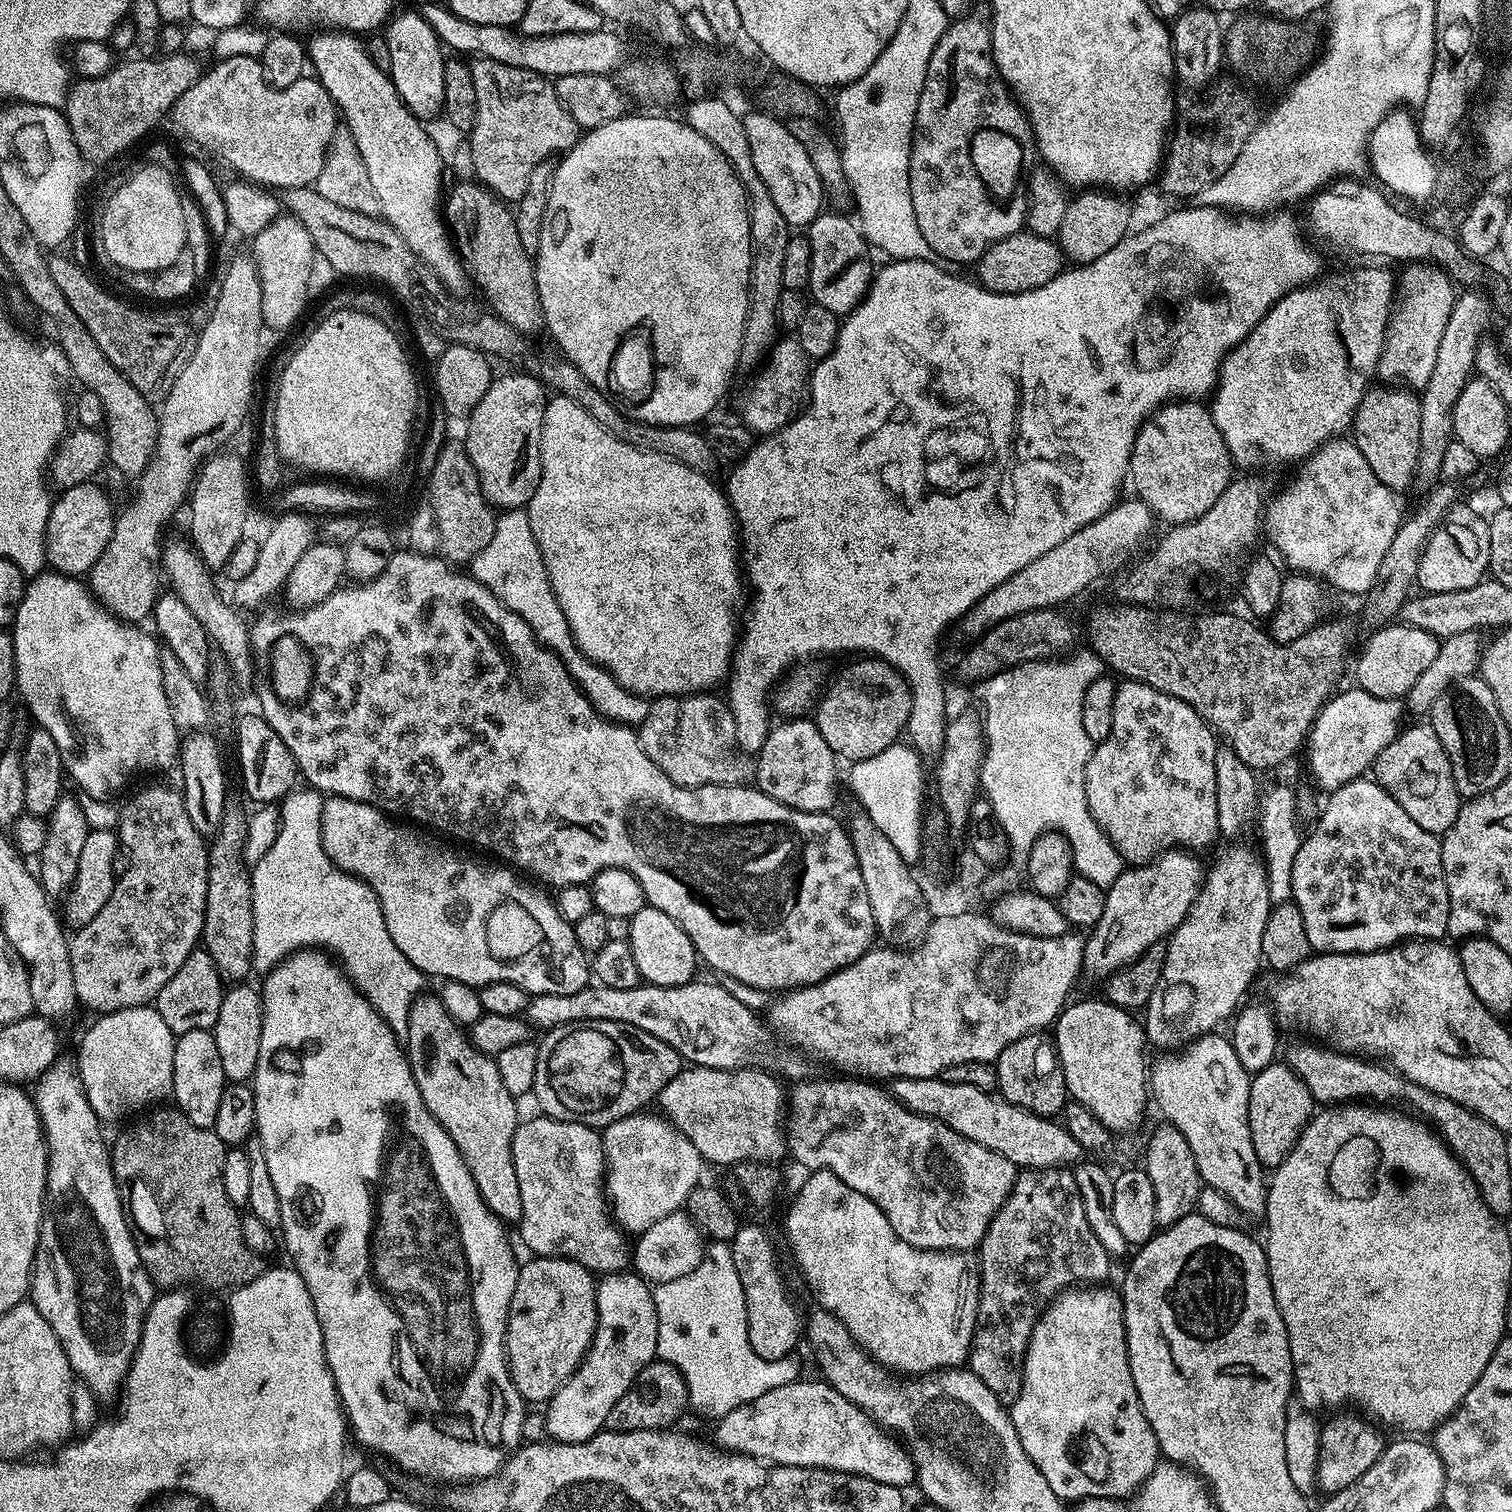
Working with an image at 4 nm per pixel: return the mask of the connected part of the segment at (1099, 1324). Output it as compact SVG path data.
M1104 1286L1093 1290L1065 1290L1049 1305L1047 1311L1040 1316L1034 1326L1032 1337L1028 1343L1028 1353L1024 1359L1024 1381L1022 1390L1015 1403L1010 1406L1010 1415L1014 1422L1014 1430L1018 1430L1018 1438L1022 1442L1022 1450L1030 1454L1030 1462L1042 1470L1042 1478L1050 1482L1050 1490L1058 1494L1065 1502L1079 1502L1086 1499L1114 1499L1123 1501L1126 1496L1139 1493L1150 1478L1157 1464L1161 1463L1160 1447L1154 1438L1154 1430L1150 1430L1150 1422L1146 1422L1146 1414L1142 1410L1142 1402L1138 1398L1138 1390L1134 1386L1134 1374L1130 1374L1128 1361L1128 1339L1124 1329L1124 1302L1119 1295L1107 1292Z

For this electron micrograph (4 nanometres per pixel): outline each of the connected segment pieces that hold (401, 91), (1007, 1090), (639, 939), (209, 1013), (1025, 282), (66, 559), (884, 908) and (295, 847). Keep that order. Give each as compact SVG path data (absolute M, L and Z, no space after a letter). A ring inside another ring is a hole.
M419 11L399 12L389 19L382 32L384 44L388 47L386 68L390 73L390 83L400 96L401 105L407 108L417 121L428 122L431 116L439 117L444 111L442 70L446 52L423 14Z
M1043 1031L1032 1032L1029 1036L1009 1042L1006 1050L994 1061L996 1066L996 1088L1014 1106L1022 1106L1039 1116L1056 1118L1069 1103L1068 1087L1060 1056L1056 1053L1056 1041Z
M645 906L638 914L630 917L626 924L626 939L630 950L634 950L634 963L638 966L641 981L654 986L682 986L693 983L698 965L696 948L690 942L686 930L670 918L670 914L662 914L662 910Z
M198 946L182 962L182 967L166 986L162 986L156 995L154 1007L162 1014L162 1022L170 1026L175 1037L186 1034L190 1030L210 1030L218 1022L218 1009L222 1006L222 998L226 991L225 981L220 979L220 971L214 966L214 958Z
M1027 230L1015 232L1012 236L1007 236L1004 240L992 244L991 247L984 251L978 263L975 265L974 271L977 272L979 283L983 287L989 288L991 292L998 294L1022 294L1030 290L1038 290L1038 286L1046 286L1046 282L1050 282L1055 276L1066 268L1066 257L1060 250L1059 243L1055 239L1039 236Z
M96 482L63 489L53 499L50 518L46 526L44 554L47 563L55 571L63 572L66 576L80 578L91 573L94 562L102 558L102 550L106 550L114 534L116 517L117 513L112 512L111 498L96 485Z
M863 826L852 828L850 835L858 866L862 870L862 882L866 886L866 898L870 898L870 910L874 914L876 930L885 945L897 950L919 945L933 922L926 899L918 888L913 869L901 859L888 840L876 828Z
M293 790L284 797L278 808L278 827L276 837L270 846L270 850L266 850L266 854L262 854L262 858L251 869L252 877L252 913L254 914L254 942L252 943L252 967L260 974L267 974L276 967L282 960L287 960L289 956L299 953L301 950L322 950L325 948L328 952L333 952L338 959L344 963L343 971L346 973L347 979L350 981L352 988L368 1000L370 1006L381 1019L388 1024L388 1027L395 1033L397 1037L404 1038L408 1034L408 1019L412 1006L416 1003L418 997L425 991L424 983L426 977L424 973L418 970L418 966L414 966L414 962L410 962L406 958L406 954L402 954L402 950L398 950L398 946L394 946L394 938L390 938L390 930L386 930L386 918L382 914L382 906L378 902L378 898L374 894L374 890L370 890L370 886L365 884L358 876L352 875L350 872L344 872L332 863L331 858L324 853L322 846L322 806L325 797L315 790L307 790L308 792L300 792L301 790Z

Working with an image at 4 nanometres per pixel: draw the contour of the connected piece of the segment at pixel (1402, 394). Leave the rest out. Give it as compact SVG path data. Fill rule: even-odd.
M1384 390L1388 392L1369 391L1358 406L1354 421L1354 442L1362 450L1362 458L1370 462L1370 470L1389 490L1403 494L1416 480L1416 471L1422 468L1420 462L1420 402L1408 390Z

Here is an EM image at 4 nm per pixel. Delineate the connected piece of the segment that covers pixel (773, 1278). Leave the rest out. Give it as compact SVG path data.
M745 1223L730 1241L734 1270L740 1272L742 1290L746 1294L746 1318L750 1346L758 1358L782 1360L791 1357L796 1343L806 1332L806 1316L800 1313L798 1305L792 1301L792 1292L784 1281L784 1268L776 1253L772 1236L760 1224Z

